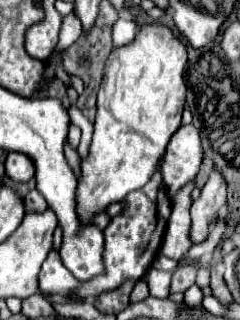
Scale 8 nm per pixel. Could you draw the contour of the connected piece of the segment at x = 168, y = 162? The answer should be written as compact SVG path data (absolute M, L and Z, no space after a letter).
M181 125L181 129L169 141L161 165L163 183L171 203L179 193L179 189L195 179L201 159L203 159L203 147L201 147L201 137L197 133L197 127Z

